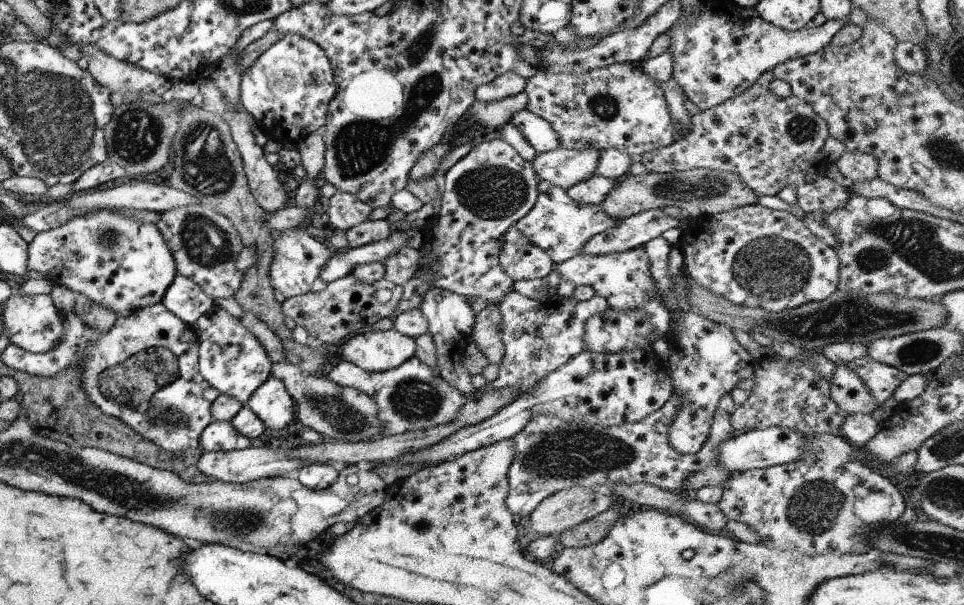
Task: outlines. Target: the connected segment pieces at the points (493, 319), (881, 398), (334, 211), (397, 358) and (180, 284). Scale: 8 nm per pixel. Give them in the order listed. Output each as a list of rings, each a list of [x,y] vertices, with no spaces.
[[[490,303],[476,315],[472,330],[473,341],[480,348],[482,354],[489,360],[489,364],[502,364],[505,346],[502,342],[500,323],[503,322],[498,305]]]
[[[870,356],[851,360],[846,365],[864,381],[870,394],[876,398],[878,406],[893,397],[896,389],[907,378],[905,372],[874,360]]]
[[[337,192],[328,200],[324,200],[323,205],[331,226],[342,232],[368,221],[368,216],[373,210],[368,204],[360,202],[356,196],[343,192]]]
[[[371,328],[343,342],[342,361],[350,362],[366,372],[382,372],[398,368],[415,356],[416,340],[400,334],[395,328],[380,331]]]
[[[177,275],[162,297],[163,305],[191,326],[198,317],[214,308],[213,300],[189,277]]]

